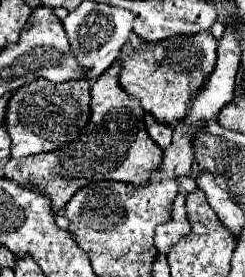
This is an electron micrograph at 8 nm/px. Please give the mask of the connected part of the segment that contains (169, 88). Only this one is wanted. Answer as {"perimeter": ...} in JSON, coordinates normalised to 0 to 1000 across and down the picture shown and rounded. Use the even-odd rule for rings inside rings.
{"perimeter":[[[551,119],[527,134],[527,148],[494,170],[494,264],[486,264],[486,307],[551,357],[567,357],[576,386],[592,394],[592,408],[633,415],[641,437],[706,437],[706,430],[739,430],[763,394],[771,394],[771,365],[780,350],[804,336],[812,300],[829,300],[829,285],[845,285],[845,271],[861,271],[869,235],[886,213],[886,148],[861,119],[829,119],[829,126],[796,126],[796,141],[690,141],[682,155],[641,155],[633,170],[616,170],[616,155],[584,155],[584,141],[567,141]]]}

